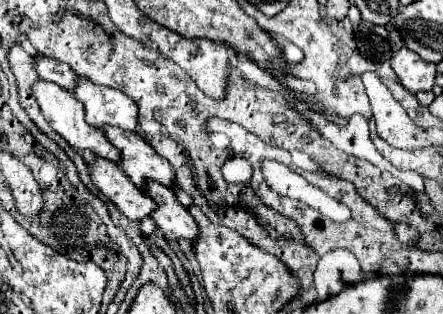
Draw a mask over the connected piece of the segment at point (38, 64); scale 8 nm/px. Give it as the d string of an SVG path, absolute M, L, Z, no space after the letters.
M37 55L33 57L33 69L37 71L37 75L45 81L53 81L59 87L71 91L73 83L75 83L75 75L71 71L71 67L67 63L61 63L57 59L45 57L45 55Z

